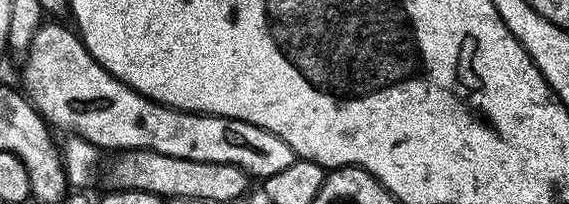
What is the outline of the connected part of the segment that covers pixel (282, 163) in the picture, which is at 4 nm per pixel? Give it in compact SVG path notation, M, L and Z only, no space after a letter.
M51 21L39 28L32 39L30 50L26 52L27 64L23 67L25 94L39 114L52 128L60 127L68 131L68 136L84 139L99 148L100 152L152 151L165 157L181 157L185 161L205 161L213 165L233 165L239 167L252 180L265 181L277 177L284 169L289 169L297 161L295 150L281 137L236 119L222 119L216 115L191 115L187 111L174 111L163 107L151 99L137 93L125 85L116 75L110 75L97 60L87 52L87 47L74 30L59 31L58 22Z

